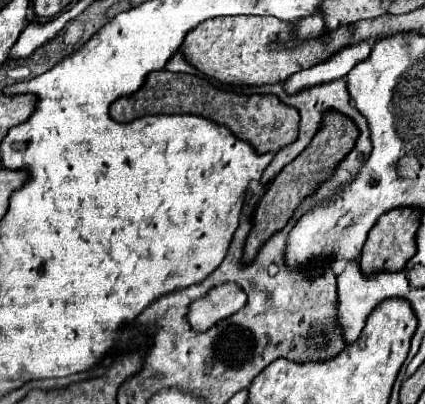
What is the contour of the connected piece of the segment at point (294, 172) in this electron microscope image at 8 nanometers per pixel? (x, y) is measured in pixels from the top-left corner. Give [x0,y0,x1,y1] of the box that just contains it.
[243,111,359,263]

